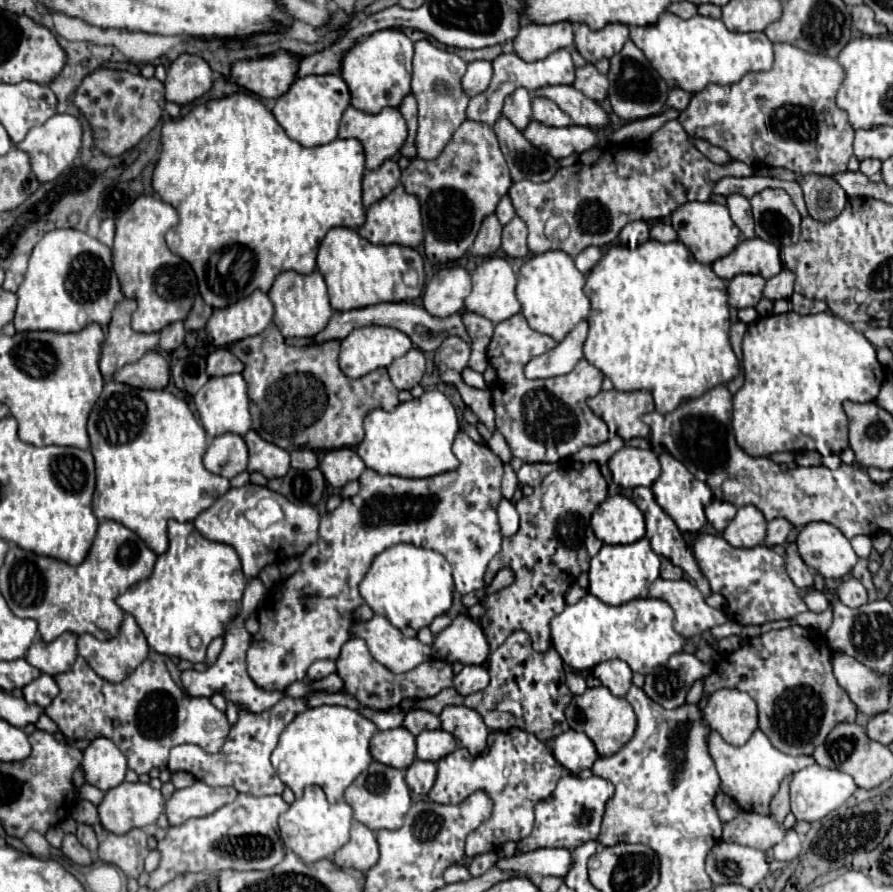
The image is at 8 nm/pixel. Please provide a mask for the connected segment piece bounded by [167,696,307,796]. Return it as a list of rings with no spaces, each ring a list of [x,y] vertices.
[[[285,696],[281,698],[271,710],[257,714],[251,714],[243,708],[239,708],[239,720],[235,726],[231,726],[231,732],[221,748],[219,754],[207,754],[199,746],[185,744],[185,746],[175,746],[169,756],[169,772],[189,772],[197,780],[209,784],[209,786],[231,786],[237,792],[247,792],[253,796],[265,796],[265,794],[283,794],[285,784],[279,780],[275,768],[271,766],[271,752],[275,750],[277,738],[295,720],[297,714],[305,712],[307,706],[301,698],[291,698]]]

